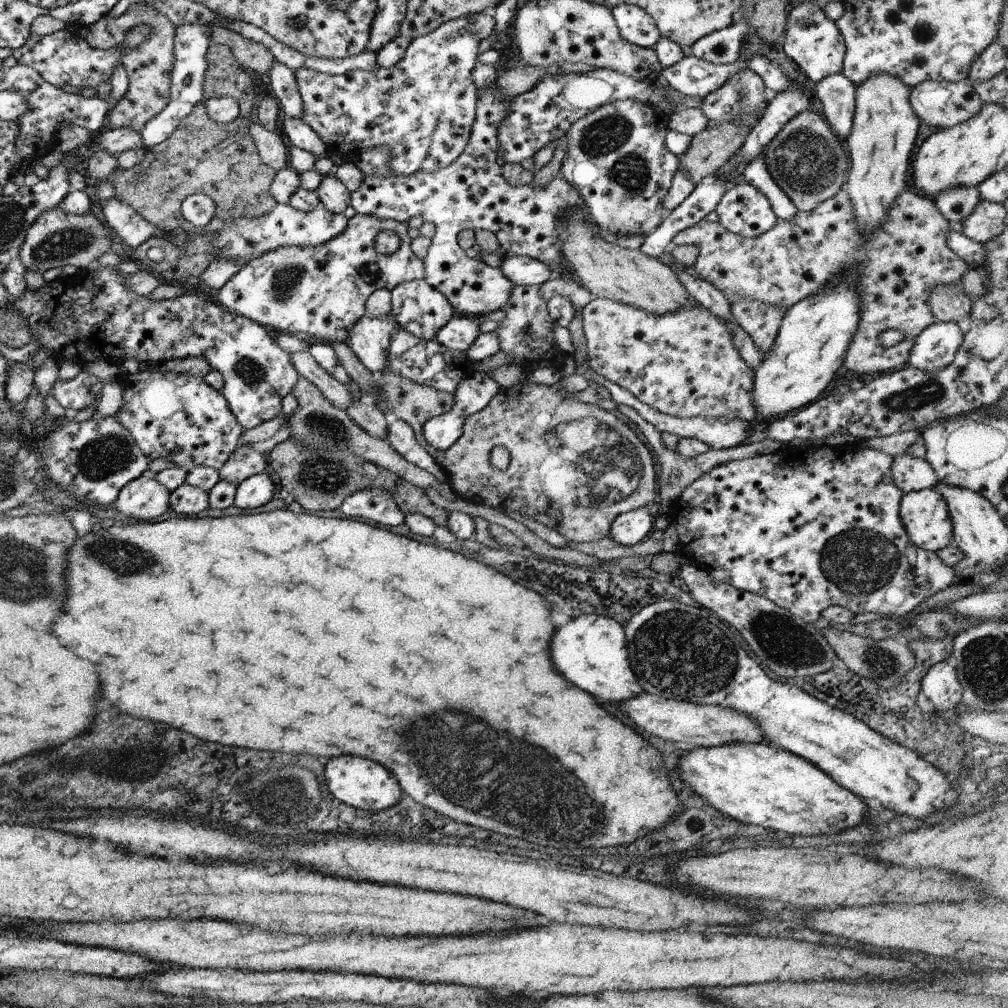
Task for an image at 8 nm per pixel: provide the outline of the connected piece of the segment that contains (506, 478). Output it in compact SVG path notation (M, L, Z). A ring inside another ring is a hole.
M387 372L378 375L376 390L376 406L382 413L391 412L411 426L416 442L446 470L450 488L460 499L495 508L504 514L518 512L520 516L528 516L552 528L568 541L579 543L609 537L610 526L620 514L645 505L654 506L657 501L657 464L646 444L640 441L626 422L613 412L606 411L603 405L584 404L574 400L571 395L566 396L560 381L543 386L525 380L510 388L501 387L484 410L464 420L461 436L448 449L433 448L426 440L423 428L432 418L452 410L452 395L416 384L400 374ZM496 446L504 446L510 451L510 465L504 471L490 464L491 452Z

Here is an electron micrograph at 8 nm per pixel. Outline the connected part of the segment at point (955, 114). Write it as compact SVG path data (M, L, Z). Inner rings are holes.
M927 81L911 88L910 104L913 112L925 122L937 129L952 128L976 116L982 108L983 101L974 91L973 86L966 81L948 83L945 81Z

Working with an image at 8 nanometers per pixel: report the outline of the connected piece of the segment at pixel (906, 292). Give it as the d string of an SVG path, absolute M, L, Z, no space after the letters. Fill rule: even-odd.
M844 186L834 198L826 200L813 212L798 211L794 220L778 218L774 228L758 238L744 238L744 236L728 232L719 222L700 220L697 224L678 232L672 238L672 246L675 244L698 246L700 254L694 265L696 274L701 280L716 286L730 305L738 302L740 298L750 298L770 306L790 308L812 294L822 293L824 288L828 288L832 282L836 281L836 276L840 272L852 272L860 276L856 280L856 290L860 292L862 316L860 316L860 326L852 336L850 348L846 350L842 366L850 370L852 374L864 374L869 379L896 369L903 369L907 365L916 336L936 322L928 306L930 292L940 284L959 282L964 272L968 270L969 264L948 248L946 244L948 232L950 232L949 221L940 213L935 202L926 196L912 194L906 189L900 192L898 200L890 206L888 220L884 224L880 224L870 234L860 232L854 222L852 204ZM890 328L900 330L904 338L900 344L892 348L884 348L878 336Z

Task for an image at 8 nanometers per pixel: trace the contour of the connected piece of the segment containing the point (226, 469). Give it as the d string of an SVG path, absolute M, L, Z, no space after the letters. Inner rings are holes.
M240 444L220 468L219 476L238 487L244 480L263 473L268 463L268 454L255 451L252 444Z

